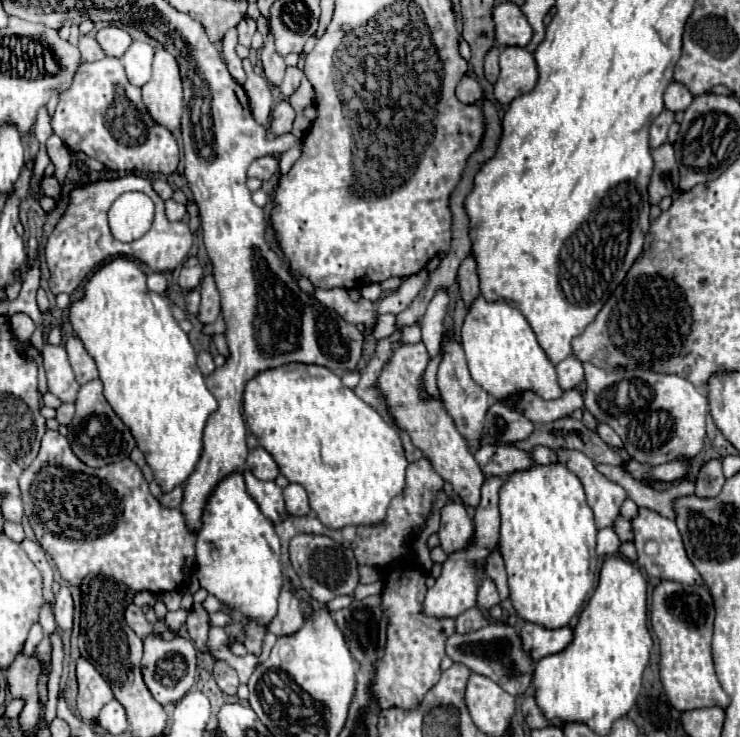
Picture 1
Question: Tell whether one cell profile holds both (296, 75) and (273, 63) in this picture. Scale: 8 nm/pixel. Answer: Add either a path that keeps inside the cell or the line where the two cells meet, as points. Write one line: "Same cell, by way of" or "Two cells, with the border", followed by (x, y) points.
Two cells, with the border (277, 90), (279, 86), (282, 84), (287, 66)

